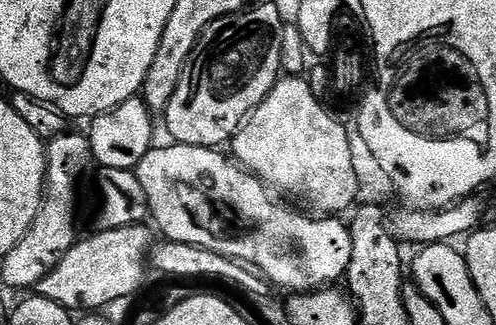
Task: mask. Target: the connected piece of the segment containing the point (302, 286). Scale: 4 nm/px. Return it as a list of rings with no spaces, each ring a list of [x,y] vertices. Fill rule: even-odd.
[[[169,144],[163,149],[150,148],[148,155],[140,159],[136,170],[140,187],[144,187],[149,216],[152,221],[154,217],[165,240],[204,247],[216,255],[253,267],[271,286],[279,285],[287,289],[290,295],[316,293],[338,283],[334,281],[341,282],[345,278],[352,257],[352,241],[345,220],[334,215],[305,217],[297,213],[293,209],[295,206],[275,196],[266,182],[243,169],[227,154],[226,158],[217,148],[209,145]]]

